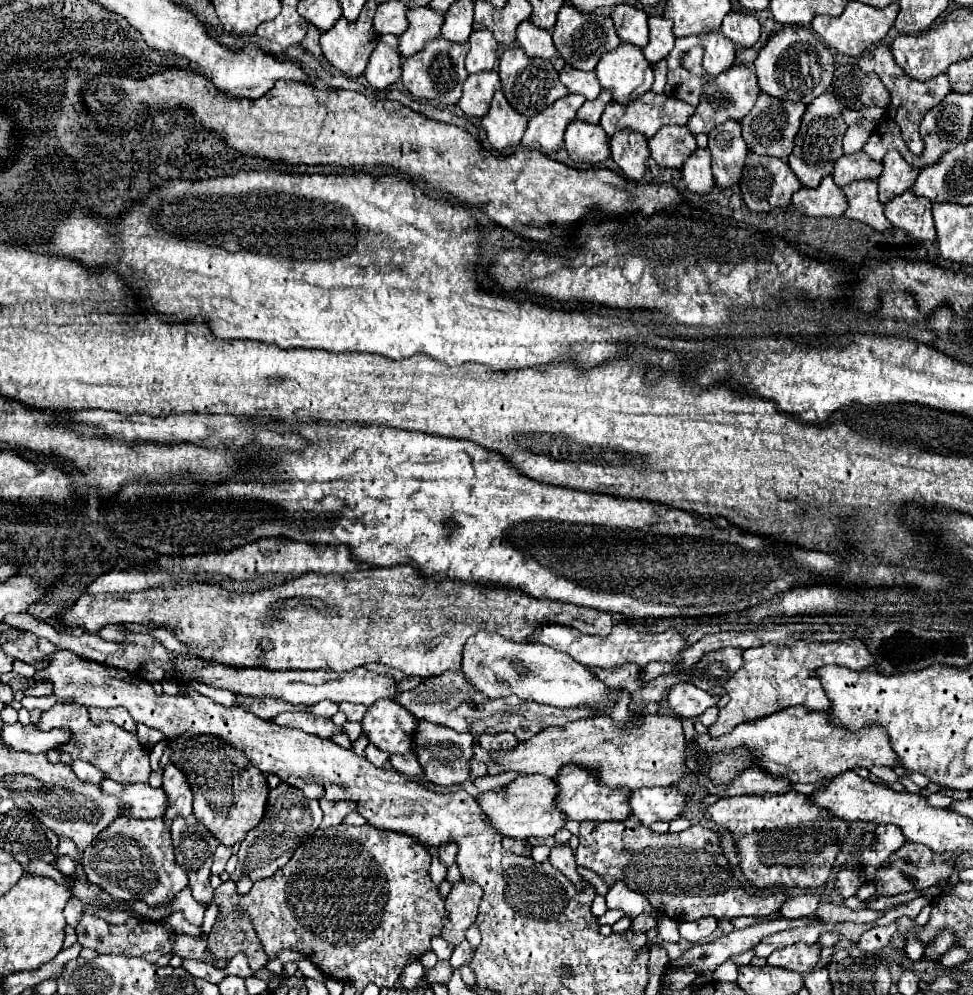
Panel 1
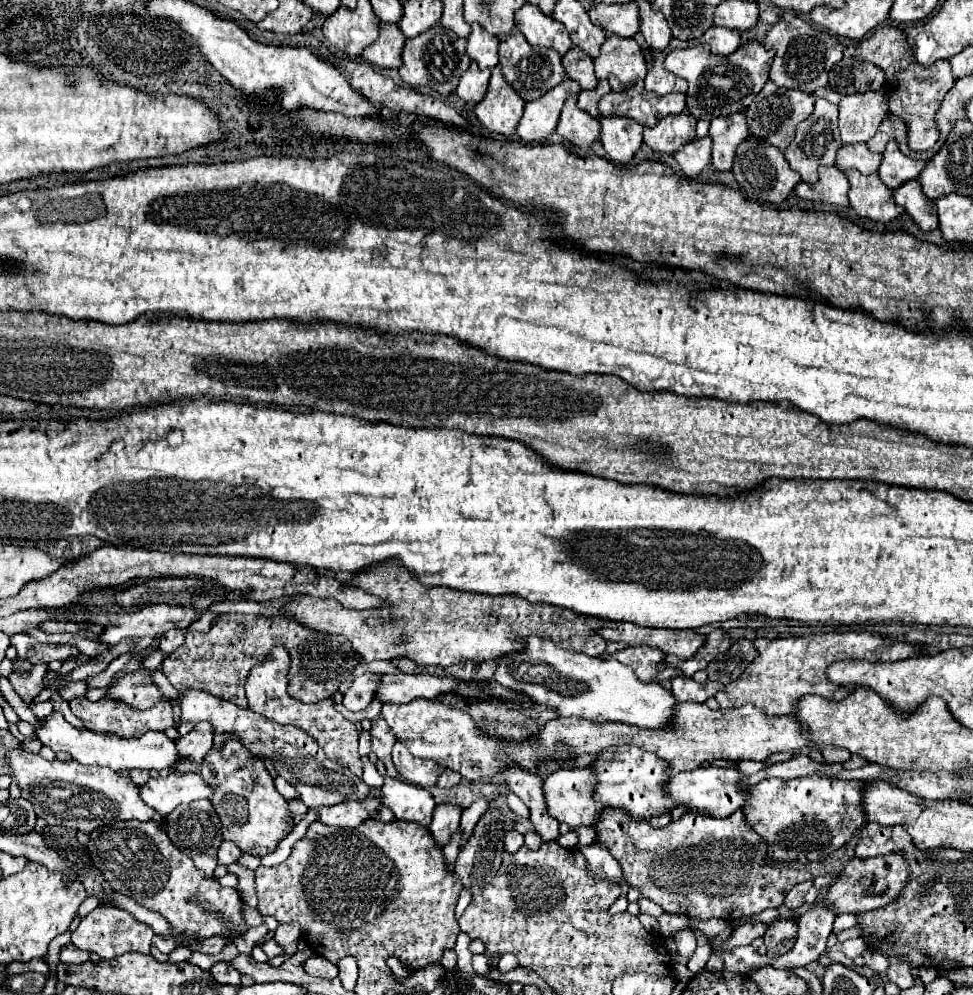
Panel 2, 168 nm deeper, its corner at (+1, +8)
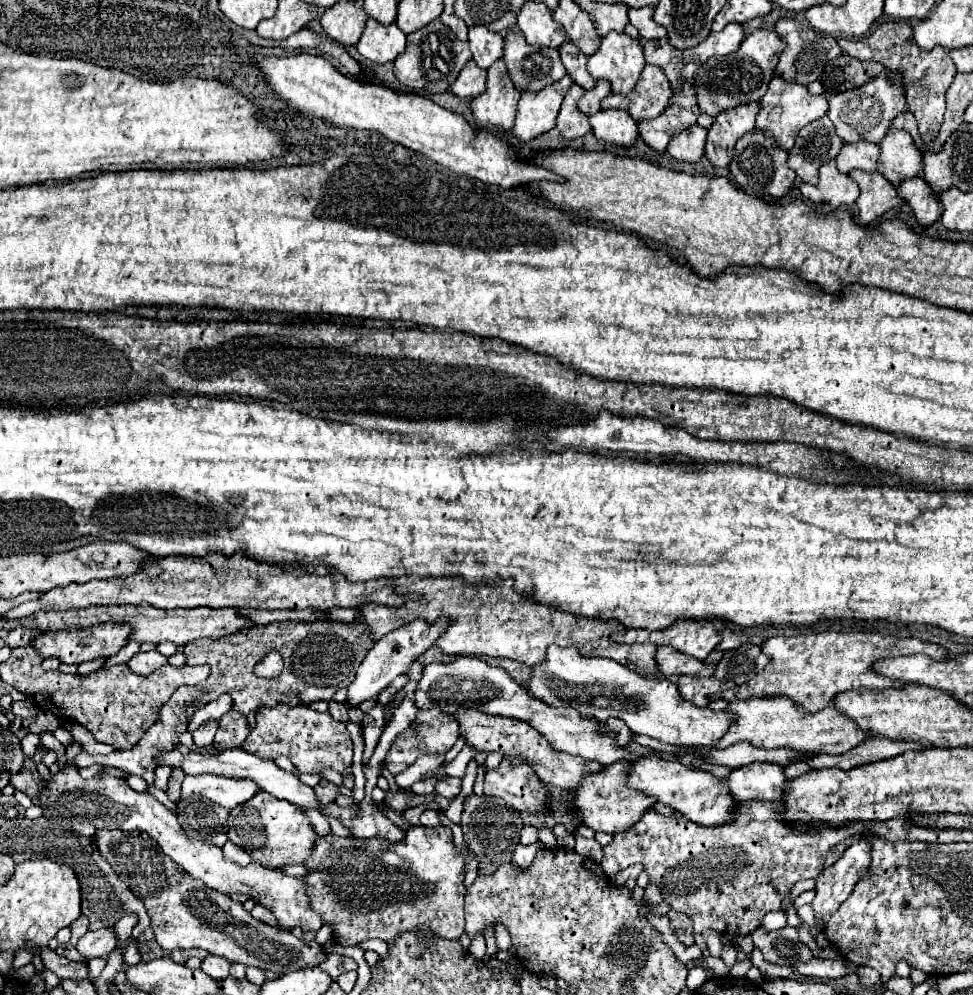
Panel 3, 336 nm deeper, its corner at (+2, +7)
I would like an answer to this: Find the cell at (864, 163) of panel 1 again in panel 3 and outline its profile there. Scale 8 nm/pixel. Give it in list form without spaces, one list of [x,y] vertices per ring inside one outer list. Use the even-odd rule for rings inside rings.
[[[856,142],[856,144],[844,144],[840,154],[836,156],[838,170],[842,174],[848,174],[850,170],[858,168],[864,172],[874,172],[876,170],[876,160],[878,160],[878,144],[872,142]]]

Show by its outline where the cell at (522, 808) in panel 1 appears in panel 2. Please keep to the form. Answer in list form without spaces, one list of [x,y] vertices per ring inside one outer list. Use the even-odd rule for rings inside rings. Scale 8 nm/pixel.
[[[591,767],[561,769],[549,775],[549,779],[543,781],[543,791],[545,791],[545,801],[551,817],[555,817],[559,823],[567,823],[571,829],[581,825],[587,825],[587,827],[595,825],[597,817],[603,813],[603,809],[607,809],[607,805],[593,799],[595,785],[597,785],[597,775],[593,775]]]

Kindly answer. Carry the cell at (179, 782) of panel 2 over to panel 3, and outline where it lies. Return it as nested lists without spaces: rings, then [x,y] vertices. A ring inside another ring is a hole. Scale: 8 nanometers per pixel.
[[[200,774],[200,776],[186,776],[184,778],[180,800],[188,798],[192,794],[198,794],[198,796],[204,796],[204,798],[230,810],[230,808],[250,800],[256,792],[258,792],[258,786],[250,780]]]

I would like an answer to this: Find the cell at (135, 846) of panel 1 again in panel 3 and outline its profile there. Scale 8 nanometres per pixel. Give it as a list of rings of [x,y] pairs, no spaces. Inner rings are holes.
[[[98,830],[94,840],[102,858],[114,868],[118,878],[144,902],[156,942],[164,950],[204,948],[210,954],[228,958],[230,962],[242,962],[284,974],[316,966],[326,960],[326,952],[320,944],[300,944],[292,932],[278,932],[274,926],[258,922],[240,902],[234,902],[230,896],[206,888],[206,884],[188,876],[180,864],[168,860],[168,856],[160,852],[160,846],[150,836],[124,830]]]

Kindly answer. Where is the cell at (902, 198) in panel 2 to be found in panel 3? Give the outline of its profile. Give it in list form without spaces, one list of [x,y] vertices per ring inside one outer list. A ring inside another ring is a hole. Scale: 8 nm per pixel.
[[[910,178],[904,180],[898,186],[898,196],[910,204],[910,208],[916,214],[916,220],[920,226],[932,226],[942,216],[942,204],[938,196],[932,194],[928,184],[922,178]]]

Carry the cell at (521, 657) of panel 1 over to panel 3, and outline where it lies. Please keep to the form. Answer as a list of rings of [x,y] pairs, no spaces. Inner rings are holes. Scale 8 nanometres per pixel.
[[[556,644],[548,646],[544,664],[532,668],[528,690],[546,704],[572,706],[584,718],[594,718],[598,722],[604,722],[610,716],[620,718],[634,734],[646,734],[668,744],[710,746],[726,734],[732,722],[732,714],[728,712],[696,708],[690,702],[680,700],[672,680],[650,680],[628,670],[620,662],[582,656],[576,648],[562,648]]]

